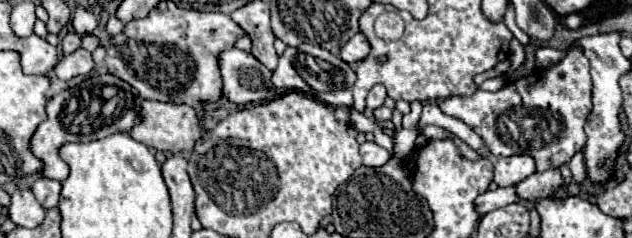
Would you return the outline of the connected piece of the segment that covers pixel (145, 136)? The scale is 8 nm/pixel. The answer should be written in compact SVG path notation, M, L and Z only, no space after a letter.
M146 100L144 108L142 108L142 116L144 116L144 120L136 128L132 128L130 136L134 140L154 148L154 150L160 150L160 152L182 152L182 154L188 154L188 152L194 150L194 144L204 136L204 128L202 128L204 116L200 116L188 104Z

